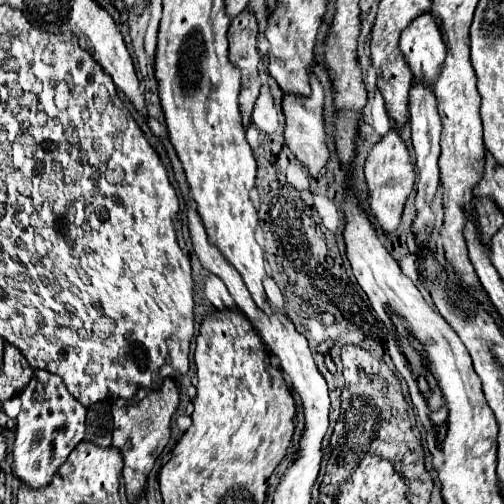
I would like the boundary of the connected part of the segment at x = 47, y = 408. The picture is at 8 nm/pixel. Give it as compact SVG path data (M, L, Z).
M38 369L34 377L24 387L22 409L16 417L16 441L12 447L14 463L12 471L30 487L44 487L60 463L70 455L70 451L84 439L86 407L80 405L70 391L64 387L62 379L50 371Z

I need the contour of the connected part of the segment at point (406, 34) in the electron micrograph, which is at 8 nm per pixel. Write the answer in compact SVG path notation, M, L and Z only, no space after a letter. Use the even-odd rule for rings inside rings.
M430 13L420 15L408 29L402 31L400 51L404 53L414 77L418 81L422 79L424 85L428 83L428 87L434 87L446 59L446 45Z

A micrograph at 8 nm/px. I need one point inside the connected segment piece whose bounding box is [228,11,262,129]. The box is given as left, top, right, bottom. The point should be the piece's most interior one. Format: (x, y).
(242, 34)

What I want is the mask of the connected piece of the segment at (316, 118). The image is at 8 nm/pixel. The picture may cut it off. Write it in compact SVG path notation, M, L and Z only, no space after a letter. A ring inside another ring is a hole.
M316 75L310 79L312 93L308 97L294 97L294 95L284 95L282 109L286 117L286 143L290 151L294 151L296 159L312 173L312 177L318 177L320 169L328 163L330 151L328 151L328 135L324 129L324 89Z

